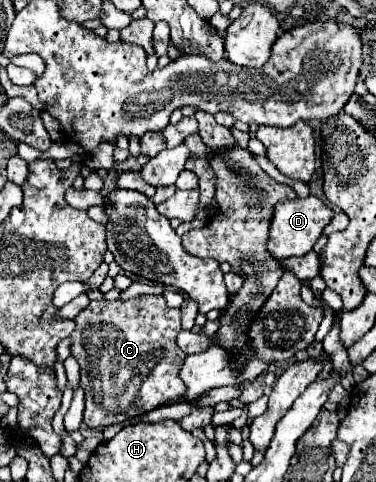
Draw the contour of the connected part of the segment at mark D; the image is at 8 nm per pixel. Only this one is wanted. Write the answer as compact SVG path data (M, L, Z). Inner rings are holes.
M316 196L278 202L278 206L274 206L274 214L270 220L270 238L266 242L266 250L276 260L292 258L292 256L304 256L306 252L312 250L314 242L320 238L324 226L332 220L332 216L334 216L334 210L330 206L326 206Z

